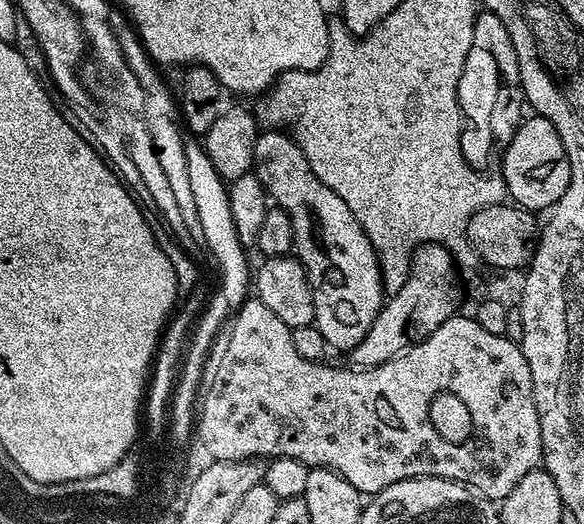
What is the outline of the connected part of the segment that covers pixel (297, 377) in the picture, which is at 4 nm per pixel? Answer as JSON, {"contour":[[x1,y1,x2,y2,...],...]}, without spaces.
{"contour":[[255,296,246,298,237,313,231,319,228,327,229,343,217,362,217,371,213,379,208,379,203,390,203,397,199,402,199,413,195,423,195,434,205,445,205,450,210,459,219,462,247,462,250,460,272,460,274,458,290,458,299,460,304,466,316,468,322,466,347,480,363,496,378,494,383,488,391,484,399,484,399,480,411,480,412,478,446,478,452,482,462,482,490,500,505,498,527,476,527,472,538,469,541,461,541,433,539,432,539,412,535,408,535,396,533,395,533,381,531,380,531,368,523,356,520,345,511,341,503,334,492,334,484,328,479,328,476,317,464,318,461,312,454,313,452,318,443,320,431,336,427,336,422,342,404,350,402,354,396,354,391,360,387,360,378,366,364,368,350,368,345,366,325,366,324,361,312,362,299,352,292,342,292,329,263,300]]}

